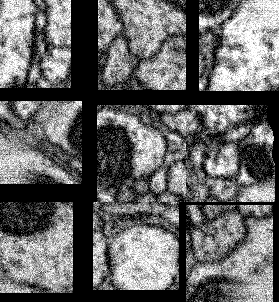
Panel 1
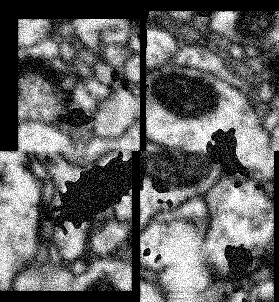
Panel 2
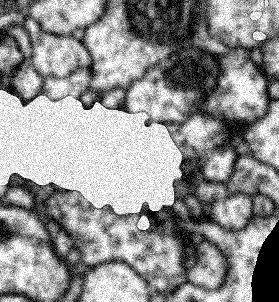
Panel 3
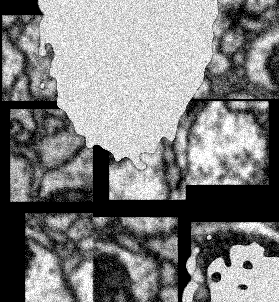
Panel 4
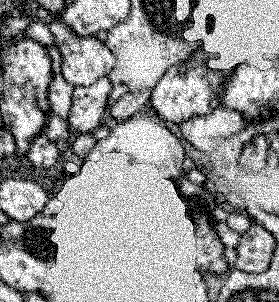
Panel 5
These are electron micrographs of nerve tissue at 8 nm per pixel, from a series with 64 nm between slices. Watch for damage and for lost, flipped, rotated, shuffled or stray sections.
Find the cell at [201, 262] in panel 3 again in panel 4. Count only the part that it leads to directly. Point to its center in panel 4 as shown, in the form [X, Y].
[54, 150]

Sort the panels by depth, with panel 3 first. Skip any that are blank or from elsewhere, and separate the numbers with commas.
3, 5, 2, 1, 4

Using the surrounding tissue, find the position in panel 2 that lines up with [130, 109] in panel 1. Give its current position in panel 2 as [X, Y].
[121, 259]

